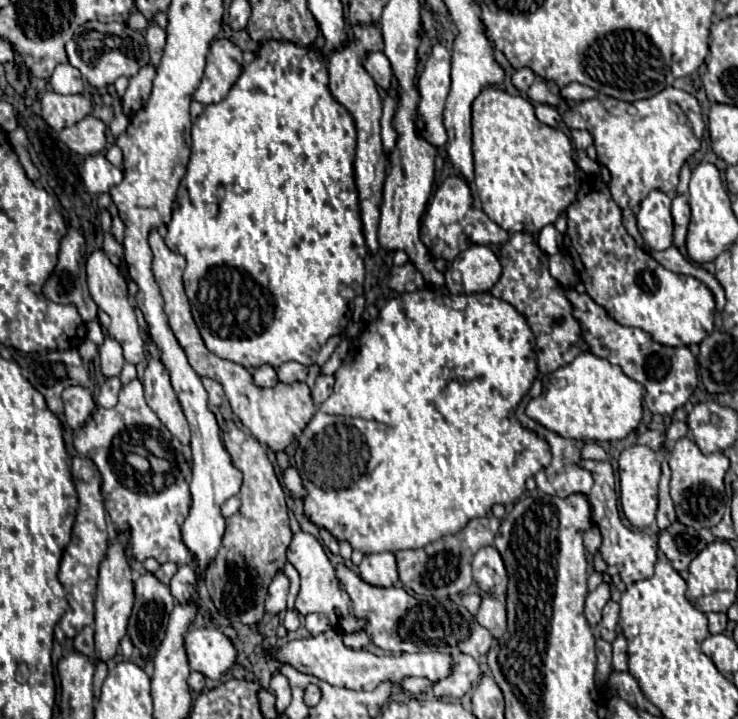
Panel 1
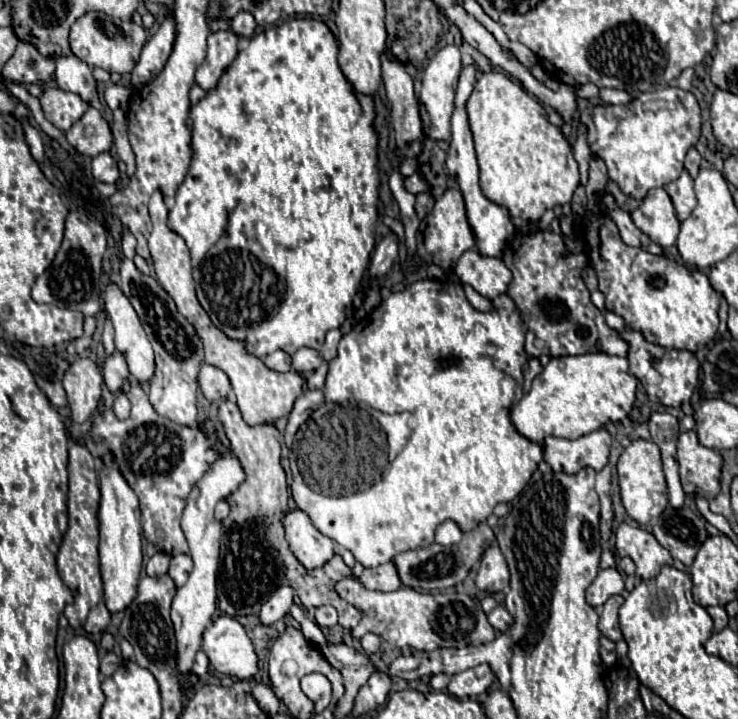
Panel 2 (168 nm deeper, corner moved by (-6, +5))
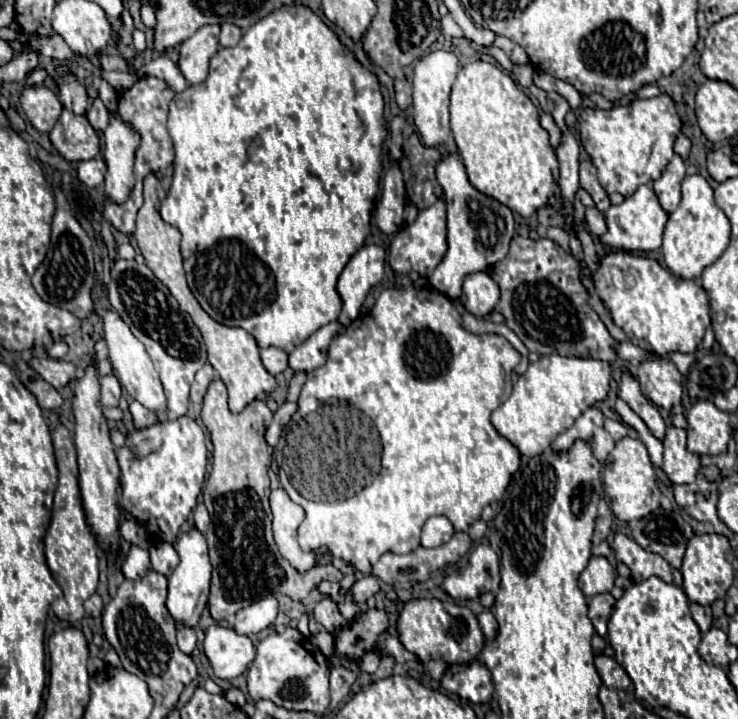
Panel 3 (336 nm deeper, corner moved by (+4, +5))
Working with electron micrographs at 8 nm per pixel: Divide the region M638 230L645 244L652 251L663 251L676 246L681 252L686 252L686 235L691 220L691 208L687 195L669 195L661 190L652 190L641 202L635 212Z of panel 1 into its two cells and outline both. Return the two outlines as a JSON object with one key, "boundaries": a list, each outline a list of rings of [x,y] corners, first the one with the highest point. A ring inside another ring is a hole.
{"boundaries":[[[[652,190],[636,210],[638,230],[652,251],[663,251],[673,246],[674,221],[672,195]]],[[[687,195],[672,196],[672,216],[674,221],[673,245],[686,252],[686,235],[691,220],[691,208]]]]}

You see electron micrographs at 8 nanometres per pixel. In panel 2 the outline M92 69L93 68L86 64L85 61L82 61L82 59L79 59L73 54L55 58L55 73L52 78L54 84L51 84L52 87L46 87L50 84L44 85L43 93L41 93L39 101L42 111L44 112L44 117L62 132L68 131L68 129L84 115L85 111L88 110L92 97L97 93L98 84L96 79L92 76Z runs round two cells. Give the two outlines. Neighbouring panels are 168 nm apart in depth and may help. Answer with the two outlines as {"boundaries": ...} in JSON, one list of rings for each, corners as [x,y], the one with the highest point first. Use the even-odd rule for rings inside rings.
{"boundaries":[[[[65,55],[55,58],[55,73],[52,78],[54,85],[78,95],[89,104],[97,93],[97,82],[92,76],[93,68],[76,55]]],[[[54,84],[46,87],[49,85],[44,85],[39,97],[44,117],[62,132],[68,131],[88,110],[89,104],[75,93],[62,91]]]]}

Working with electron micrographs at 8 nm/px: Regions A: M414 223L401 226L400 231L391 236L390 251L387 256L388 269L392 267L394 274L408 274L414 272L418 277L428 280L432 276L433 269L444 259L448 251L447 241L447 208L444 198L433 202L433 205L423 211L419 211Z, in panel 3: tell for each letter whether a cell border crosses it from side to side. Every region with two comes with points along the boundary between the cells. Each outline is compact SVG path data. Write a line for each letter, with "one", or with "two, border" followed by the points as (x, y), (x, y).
A: one

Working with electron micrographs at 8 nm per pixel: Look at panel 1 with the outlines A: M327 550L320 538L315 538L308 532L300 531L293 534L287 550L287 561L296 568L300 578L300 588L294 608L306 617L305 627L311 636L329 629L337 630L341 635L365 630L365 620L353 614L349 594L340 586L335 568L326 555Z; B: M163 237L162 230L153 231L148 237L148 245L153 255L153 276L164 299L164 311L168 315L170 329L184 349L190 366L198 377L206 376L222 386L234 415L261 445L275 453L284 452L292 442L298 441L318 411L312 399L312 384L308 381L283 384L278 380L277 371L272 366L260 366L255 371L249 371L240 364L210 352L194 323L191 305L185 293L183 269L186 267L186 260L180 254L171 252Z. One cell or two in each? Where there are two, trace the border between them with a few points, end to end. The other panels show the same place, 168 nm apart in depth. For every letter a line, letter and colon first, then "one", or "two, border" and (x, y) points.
A: two, border (305, 616), (311, 612), (321, 613), (327, 619), (331, 628)
B: two, border (252, 371), (252, 380), (256, 386), (270, 387), (279, 381)

